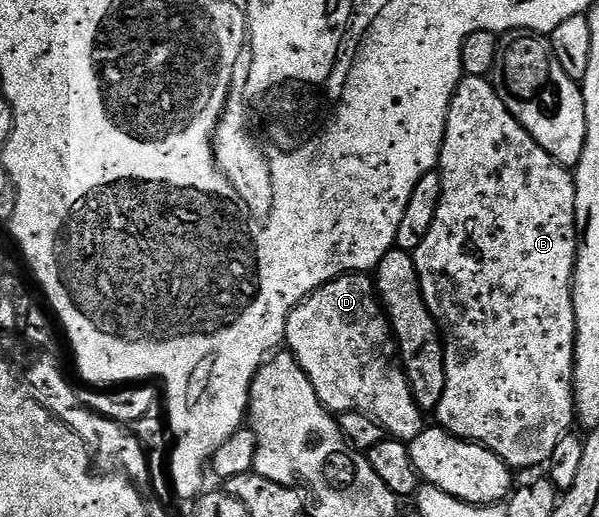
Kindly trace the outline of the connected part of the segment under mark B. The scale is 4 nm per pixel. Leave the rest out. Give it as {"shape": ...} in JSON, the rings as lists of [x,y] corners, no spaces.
{"shape":[[[465,76],[460,79],[458,88],[450,100],[448,119],[446,120],[446,132],[444,133],[444,143],[440,149],[438,173],[442,180],[442,196],[438,204],[438,212],[434,216],[434,224],[430,224],[430,232],[426,232],[426,240],[422,240],[422,244],[418,244],[418,248],[414,252],[416,271],[418,272],[418,280],[422,288],[422,296],[426,300],[426,308],[430,308],[430,312],[434,316],[436,325],[439,326],[444,340],[444,371],[446,372],[446,384],[442,392],[442,400],[434,411],[434,417],[440,421],[437,422],[439,429],[448,430],[454,436],[464,438],[467,442],[479,442],[481,446],[497,454],[507,466],[512,467],[513,471],[520,472],[520,470],[528,470],[531,466],[543,467],[554,452],[554,444],[558,444],[558,440],[562,440],[562,436],[569,433],[576,422],[576,391],[572,389],[572,381],[574,380],[574,344],[576,343],[576,320],[574,296],[572,295],[572,277],[574,276],[574,264],[576,263],[576,240],[578,235],[576,233],[576,217],[574,216],[574,180],[572,179],[572,170],[553,160],[550,156],[550,152],[546,152],[546,148],[542,148],[542,144],[538,144],[538,140],[534,140],[534,136],[530,136],[530,132],[526,132],[526,128],[522,128],[522,124],[518,124],[518,120],[509,112],[506,108],[506,104],[502,104],[498,92],[494,89],[488,78],[469,78]]]}

